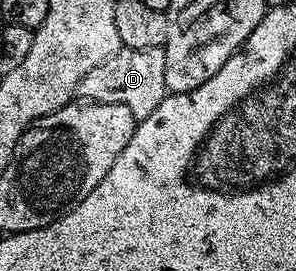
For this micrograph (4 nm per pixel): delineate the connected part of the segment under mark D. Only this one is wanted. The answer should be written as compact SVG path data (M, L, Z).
M164 47L155 49L131 49L116 51L103 65L95 65L87 77L77 86L77 95L90 103L127 105L138 121L147 118L165 100L170 90L167 85L167 57Z

